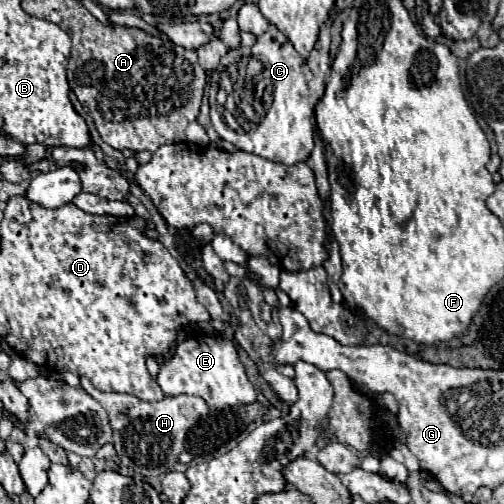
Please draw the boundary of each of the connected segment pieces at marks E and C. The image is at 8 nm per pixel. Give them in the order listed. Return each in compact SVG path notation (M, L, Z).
M199 336L199 340L189 338L177 344L173 354L165 362L161 362L157 384L169 396L179 396L179 394L201 396L215 410L223 410L227 406L253 404L257 400L257 390L249 382L233 342L221 336Z
M269 26L265 34L261 34L251 48L229 50L217 72L213 74L213 90L209 90L209 108L211 108L211 124L217 134L231 142L235 148L257 154L261 158L281 162L281 164L297 164L309 158L313 152L313 108L321 100L325 90L325 78L331 70L329 54L321 50L321 44L313 48L309 60L305 62L293 48L293 44L281 34L275 26Z

